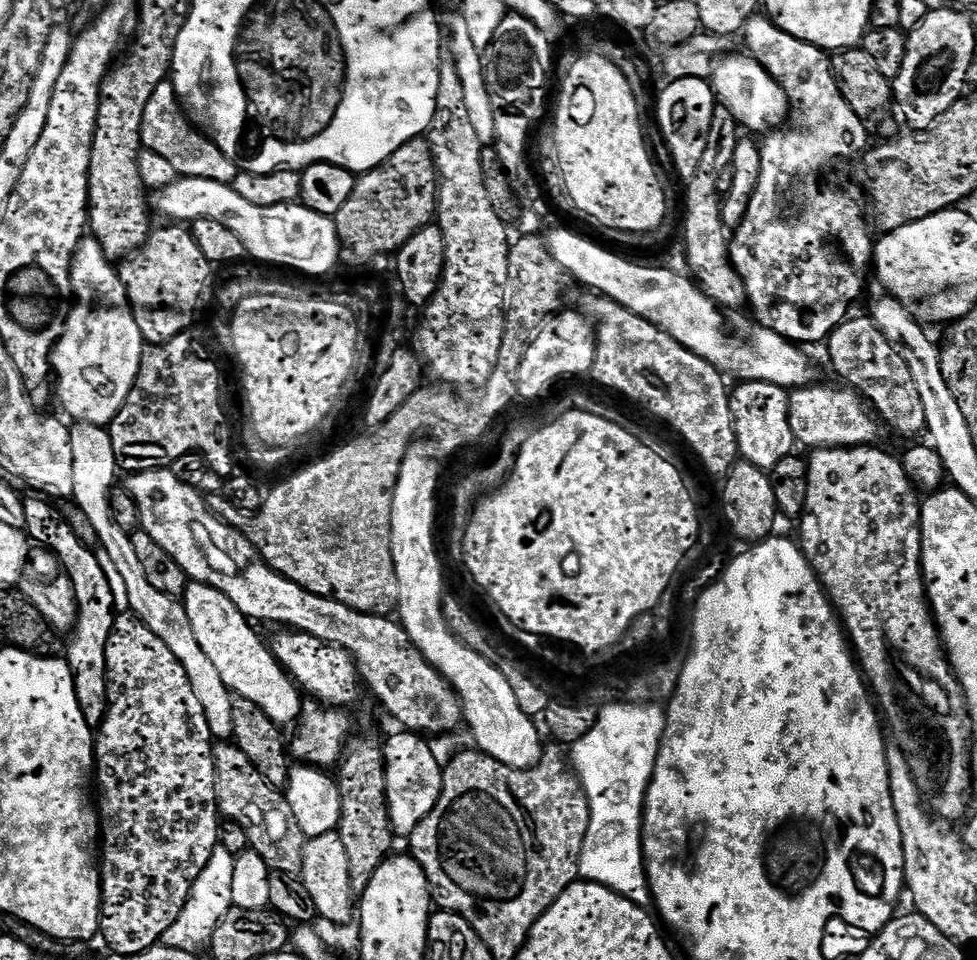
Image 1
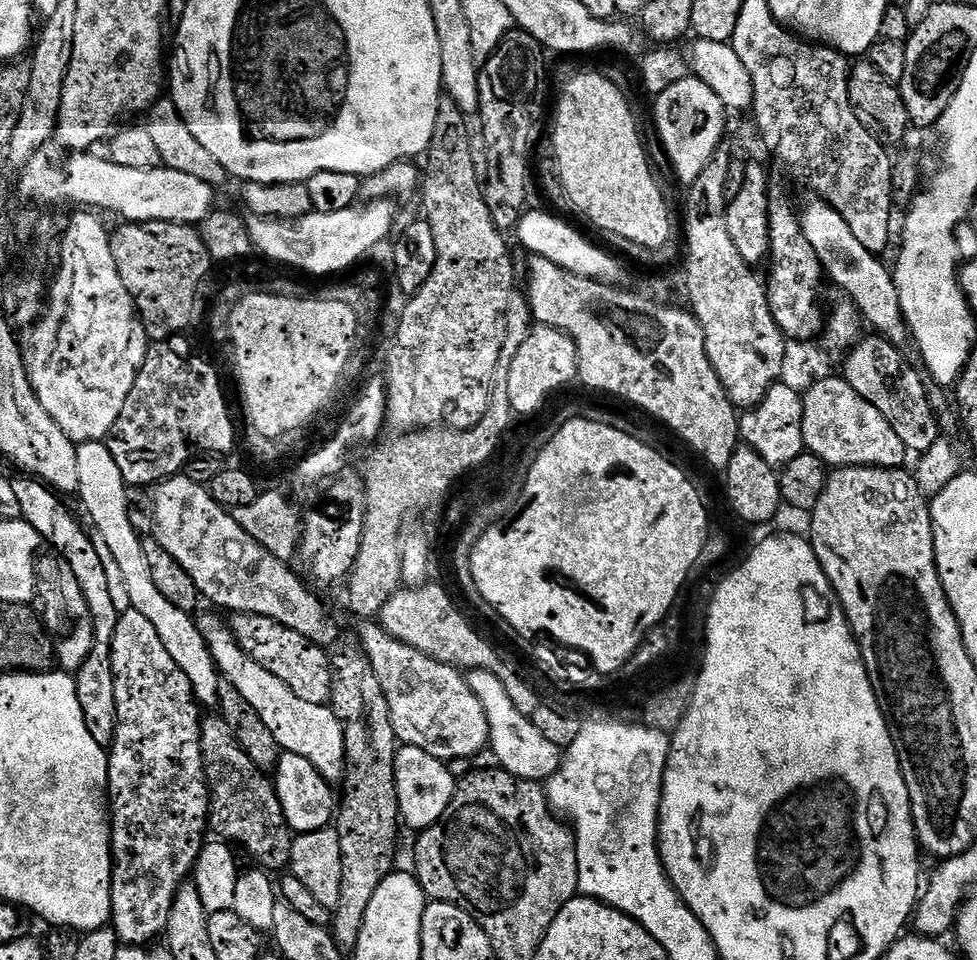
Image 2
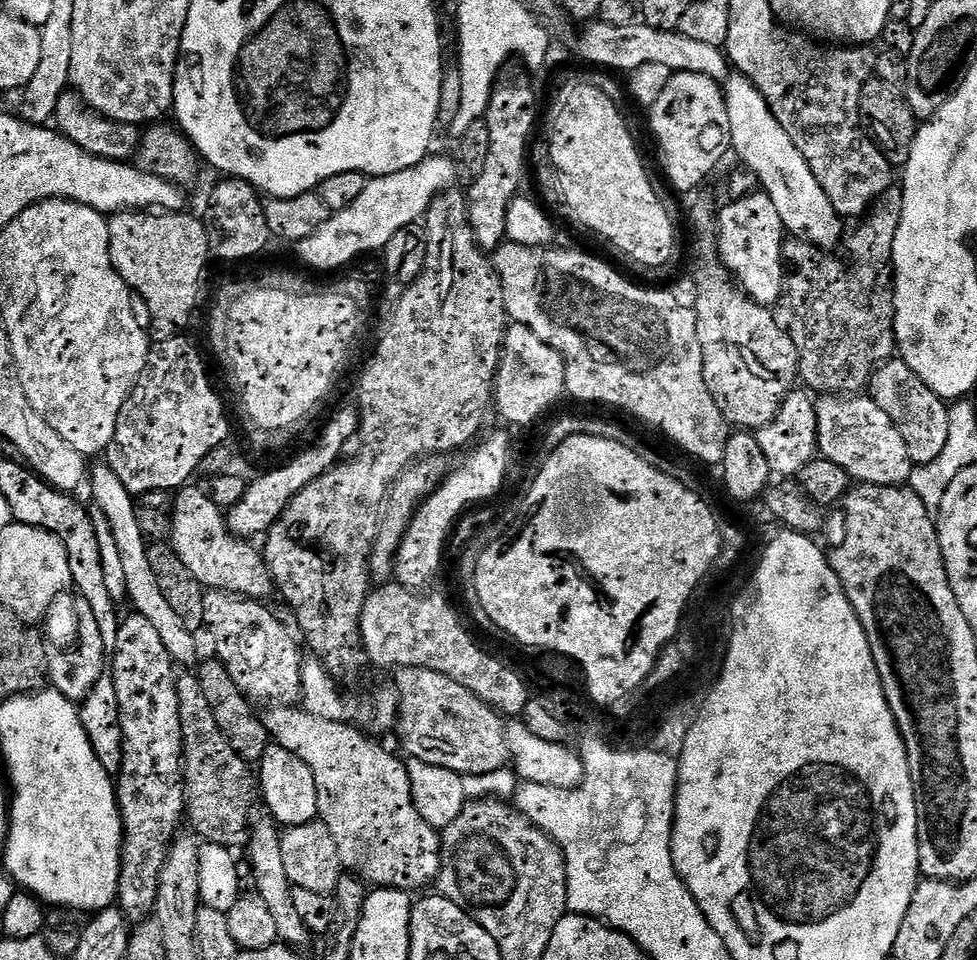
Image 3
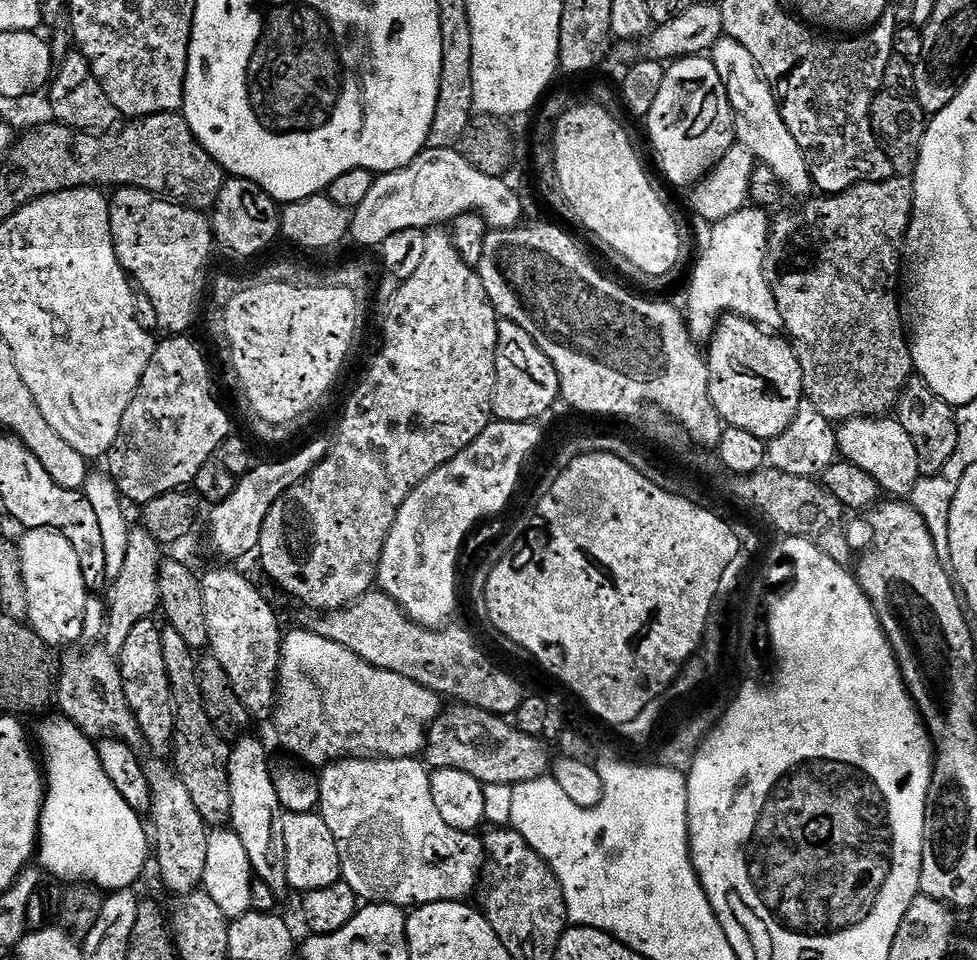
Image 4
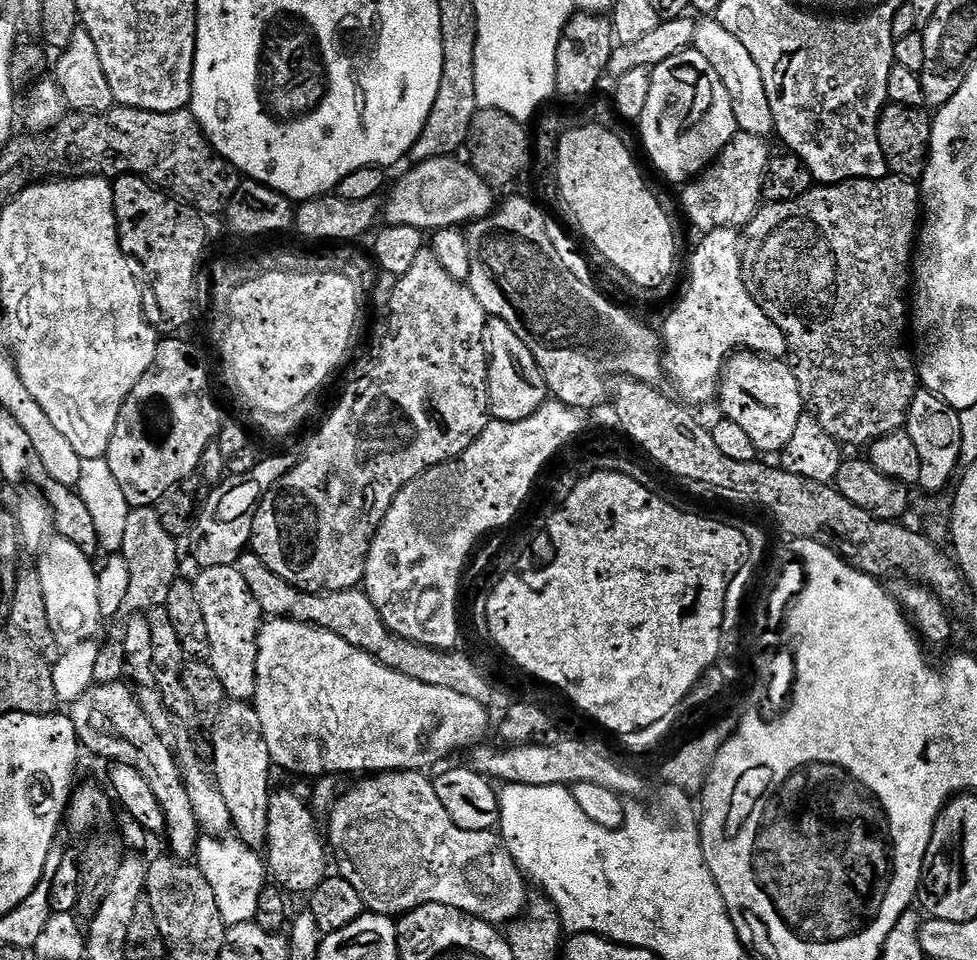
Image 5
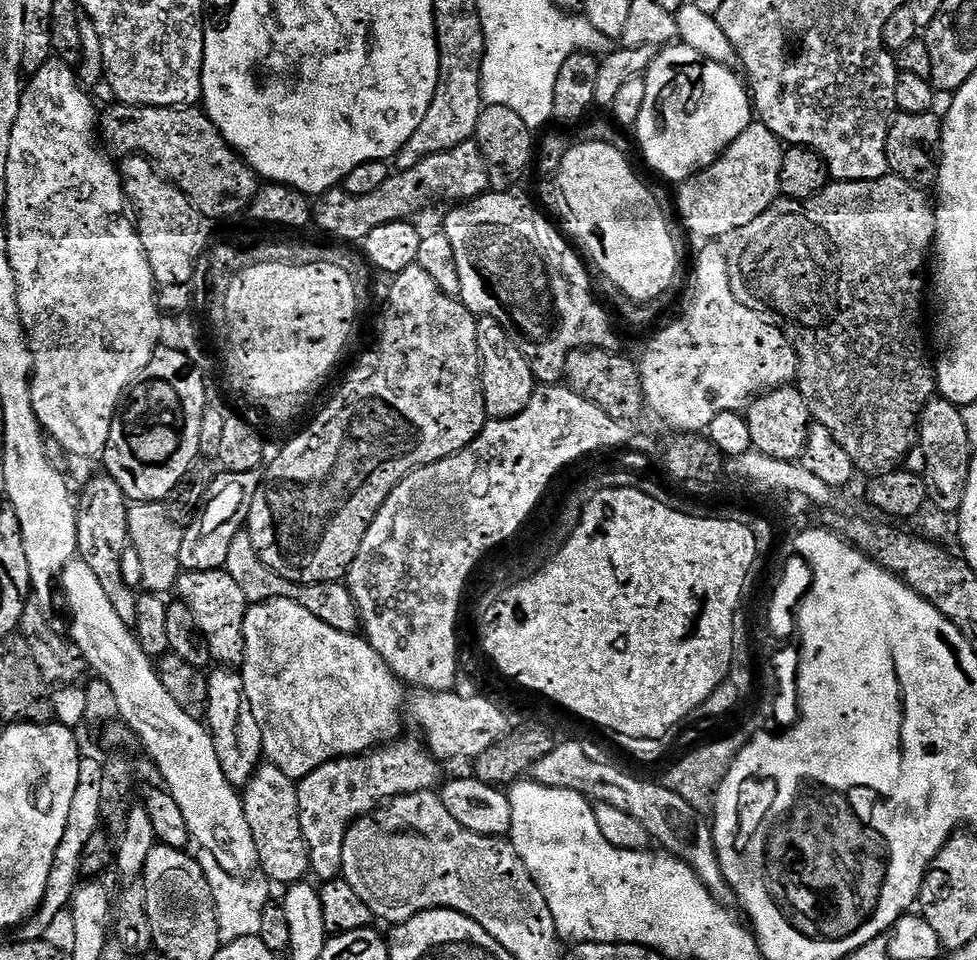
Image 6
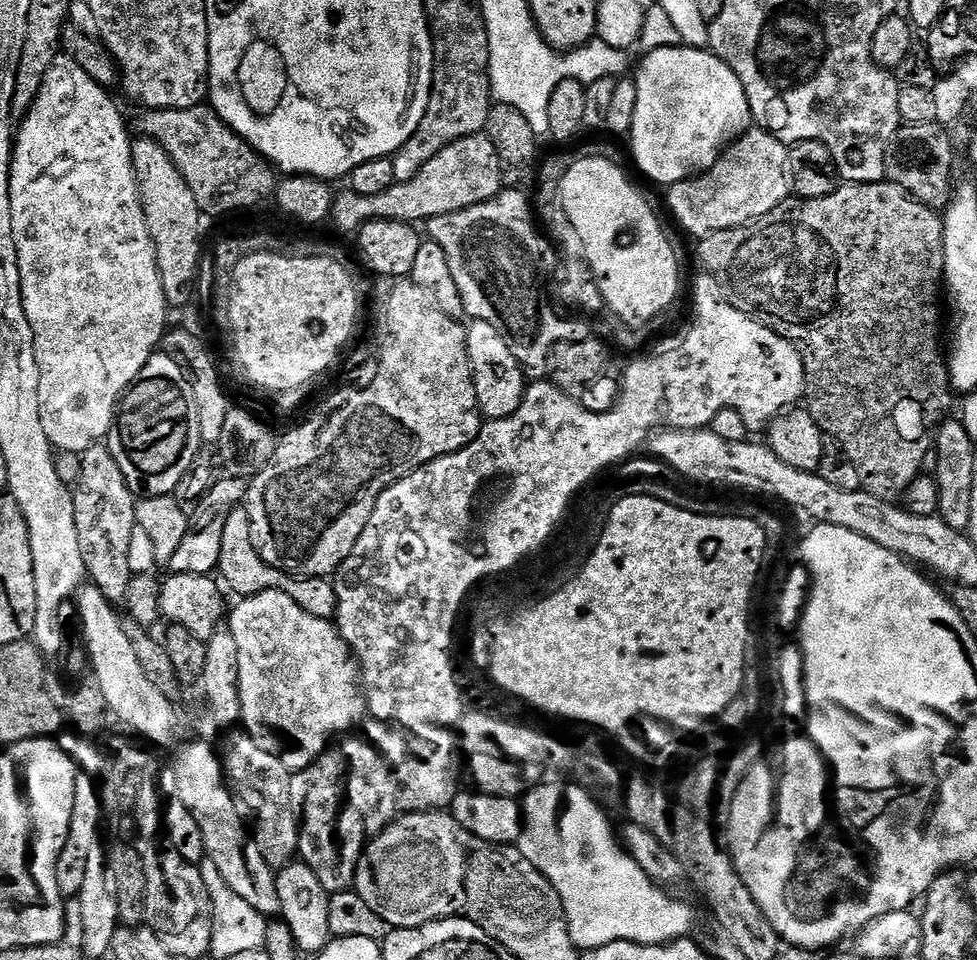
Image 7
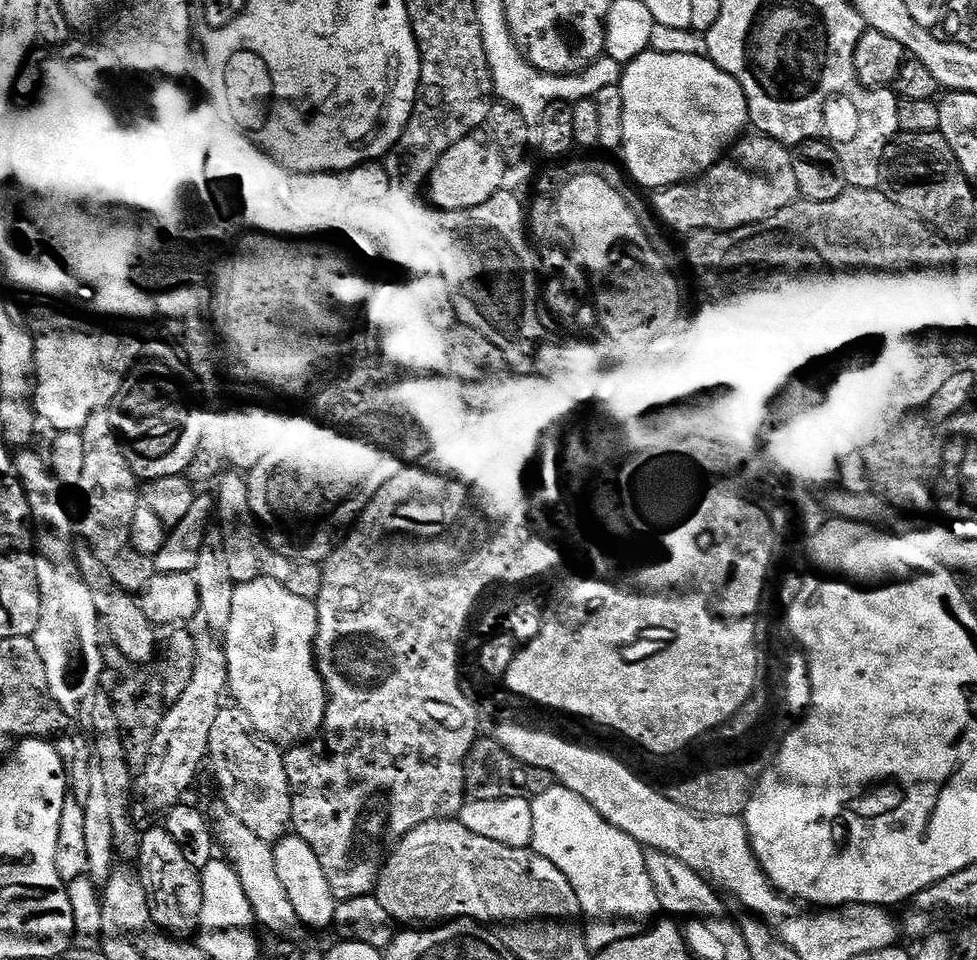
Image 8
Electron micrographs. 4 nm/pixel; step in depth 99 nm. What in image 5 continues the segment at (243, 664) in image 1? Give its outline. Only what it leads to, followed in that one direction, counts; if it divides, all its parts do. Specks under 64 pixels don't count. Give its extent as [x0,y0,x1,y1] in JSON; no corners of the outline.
[326,770,530,926]

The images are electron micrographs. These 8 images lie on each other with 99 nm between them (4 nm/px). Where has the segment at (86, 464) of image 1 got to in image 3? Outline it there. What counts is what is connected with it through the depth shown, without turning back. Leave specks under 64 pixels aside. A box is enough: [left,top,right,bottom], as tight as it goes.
[92,474,197,665]

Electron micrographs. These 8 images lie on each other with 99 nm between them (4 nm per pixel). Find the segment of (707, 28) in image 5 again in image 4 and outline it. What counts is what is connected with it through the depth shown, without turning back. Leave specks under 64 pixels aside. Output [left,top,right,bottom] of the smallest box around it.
[710,38,813,198]

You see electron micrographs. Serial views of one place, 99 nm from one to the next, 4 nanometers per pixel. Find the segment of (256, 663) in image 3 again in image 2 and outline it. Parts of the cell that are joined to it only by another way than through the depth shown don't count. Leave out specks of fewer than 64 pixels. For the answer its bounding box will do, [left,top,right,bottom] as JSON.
[230,613,332,704]

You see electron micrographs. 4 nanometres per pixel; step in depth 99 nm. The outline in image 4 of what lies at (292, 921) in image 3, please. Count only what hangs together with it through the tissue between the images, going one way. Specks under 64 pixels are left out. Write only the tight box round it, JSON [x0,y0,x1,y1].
[228,734,289,900]

